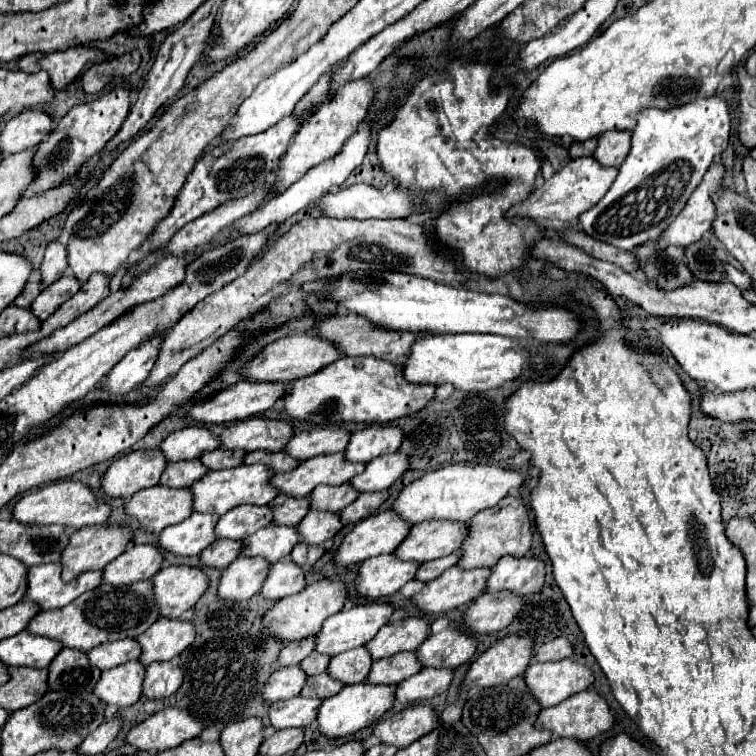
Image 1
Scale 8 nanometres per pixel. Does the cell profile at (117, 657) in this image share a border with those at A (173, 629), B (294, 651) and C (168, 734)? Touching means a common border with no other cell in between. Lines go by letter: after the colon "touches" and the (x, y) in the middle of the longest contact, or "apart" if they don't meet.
A: touches (139, 647)
B: apart
C: apart

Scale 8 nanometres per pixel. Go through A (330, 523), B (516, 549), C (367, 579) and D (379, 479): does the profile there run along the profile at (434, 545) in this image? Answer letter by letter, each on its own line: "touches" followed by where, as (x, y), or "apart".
A: apart
B: touches (463, 538)
C: touches (404, 559)
D: apart

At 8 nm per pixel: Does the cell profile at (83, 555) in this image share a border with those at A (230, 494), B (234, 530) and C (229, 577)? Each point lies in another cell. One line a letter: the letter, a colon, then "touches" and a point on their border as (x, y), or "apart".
A: apart
B: apart
C: apart

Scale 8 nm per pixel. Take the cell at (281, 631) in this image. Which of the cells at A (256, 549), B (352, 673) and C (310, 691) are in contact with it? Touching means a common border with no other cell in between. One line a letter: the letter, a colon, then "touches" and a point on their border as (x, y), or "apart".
A: apart
B: apart
C: apart

